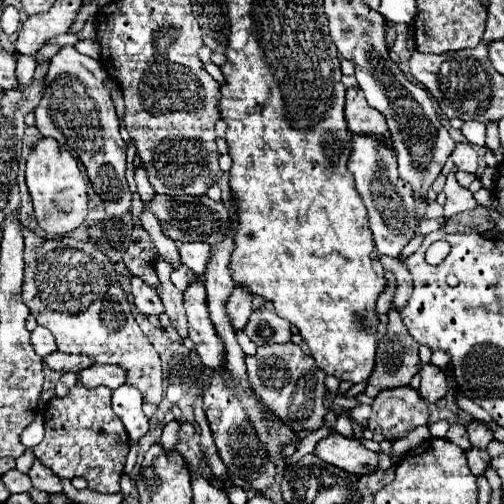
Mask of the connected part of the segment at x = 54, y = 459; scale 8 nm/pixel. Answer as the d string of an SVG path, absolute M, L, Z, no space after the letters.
M77 382L67 396L51 398L45 408L45 438L33 448L35 456L59 478L81 476L95 492L119 492L125 458L131 446L123 422L111 408L111 390L105 386L85 388Z

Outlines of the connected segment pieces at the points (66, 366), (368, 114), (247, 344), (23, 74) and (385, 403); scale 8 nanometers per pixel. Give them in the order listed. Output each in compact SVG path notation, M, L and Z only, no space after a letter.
M53 352L49 356L45 356L45 362L49 364L51 370L59 370L59 372L75 372L79 374L83 368L91 366L91 358L87 358L87 354L63 354L63 352Z
M359 88L347 90L345 120L347 120L351 134L371 134L373 138L379 138L387 148L393 148L391 146L391 134L389 134L389 128L387 128L383 114L373 110L367 104L363 90L359 90Z
M239 331L236 333L237 341L241 346L245 355L254 355L257 350L256 344L245 334L244 331Z
M19 54L19 58L17 58L17 78L21 80L21 88L25 88L31 82L35 66L37 66L35 56L23 56L23 54Z
M409 386L383 390L375 402L369 418L369 428L373 434L383 434L389 440L409 434L411 430L425 426L429 420L429 406L425 400Z

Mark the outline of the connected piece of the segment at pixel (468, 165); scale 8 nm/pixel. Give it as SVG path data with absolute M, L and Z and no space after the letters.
M457 144L453 154L451 154L453 164L457 166L457 170L469 172L469 174L477 174L477 152L471 144Z

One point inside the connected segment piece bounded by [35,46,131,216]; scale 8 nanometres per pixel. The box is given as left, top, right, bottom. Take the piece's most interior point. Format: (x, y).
(76, 110)

